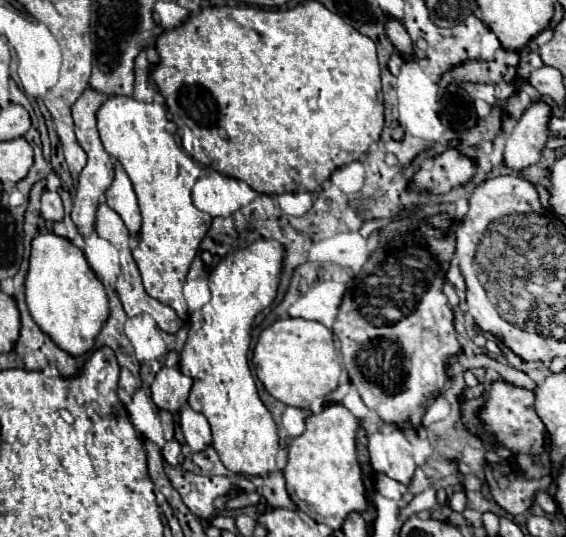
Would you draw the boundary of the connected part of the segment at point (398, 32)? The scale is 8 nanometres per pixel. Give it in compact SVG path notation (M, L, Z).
M389 19L389 21L385 23L385 33L387 33L387 37L391 39L391 43L395 45L395 49L397 49L403 57L413 59L413 55L411 55L411 51L413 51L413 41L409 39L409 33L405 31L405 27L403 27L397 19Z

